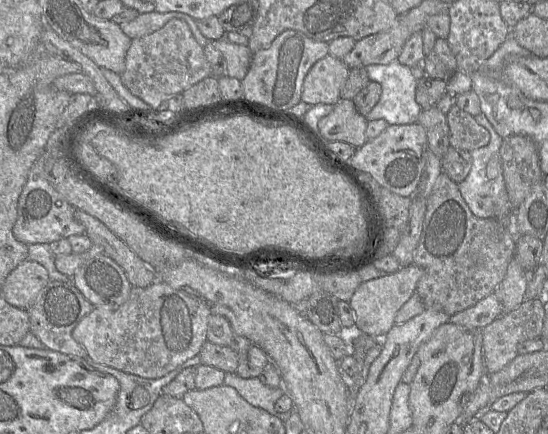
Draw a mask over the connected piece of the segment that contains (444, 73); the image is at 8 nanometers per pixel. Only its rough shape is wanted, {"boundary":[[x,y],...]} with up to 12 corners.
{"boundary":[[437,38],[419,75],[447,81],[458,65],[447,39]]}

